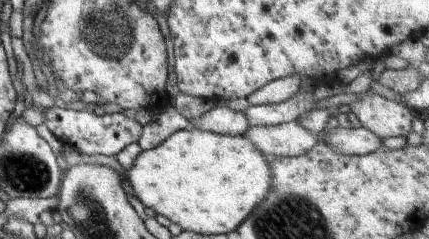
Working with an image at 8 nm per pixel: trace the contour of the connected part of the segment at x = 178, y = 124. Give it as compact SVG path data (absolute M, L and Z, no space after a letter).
M167 105L157 120L143 127L137 143L143 151L154 149L172 133L186 130L188 127L190 127L189 120L182 117L175 107Z

